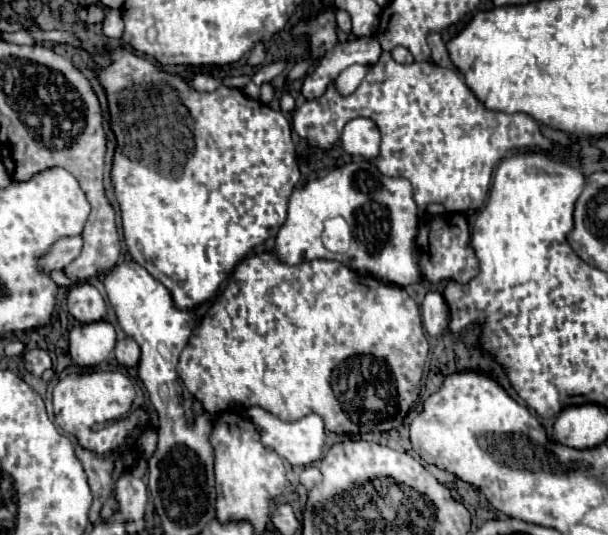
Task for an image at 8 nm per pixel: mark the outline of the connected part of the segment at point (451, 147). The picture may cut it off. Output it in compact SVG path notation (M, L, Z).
M389 51L381 55L381 59L369 69L361 85L349 97L341 97L331 85L327 93L319 99L307 101L299 109L293 111L293 129L299 137L307 139L311 145L321 149L331 149L335 141L339 141L343 125L355 117L369 117L377 123L381 131L381 151L375 157L375 165L383 175L391 177L407 177L413 185L413 199L425 211L429 203L441 203L447 211L469 211L481 209L489 187L491 175L497 163L511 153L517 151L553 151L557 155L567 155L563 147L549 143L539 131L539 123L525 113L501 113L489 111L465 85L465 81L453 71L443 69L435 63L413 63L401 65L397 63Z

